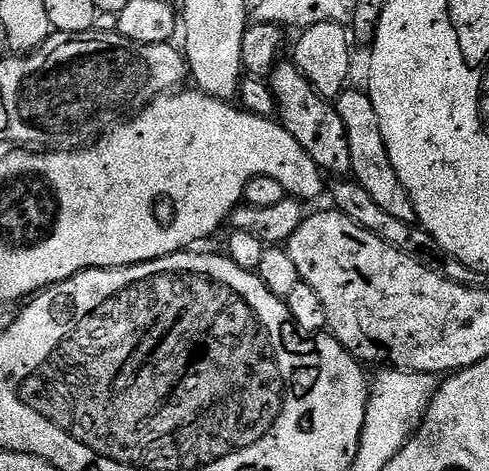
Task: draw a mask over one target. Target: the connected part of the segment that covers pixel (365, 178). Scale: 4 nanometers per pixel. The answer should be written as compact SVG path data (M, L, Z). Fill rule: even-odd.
M345 89L335 99L334 105L338 116L342 116L342 124L346 124L346 140L350 140L351 177L360 183L378 208L390 212L390 216L398 220L415 223L416 213L412 201L402 188L402 180L398 180L398 172L394 172L394 164L390 164L390 156L382 140L382 128L378 128L378 112L374 112L374 104L368 99L367 93L363 89Z

